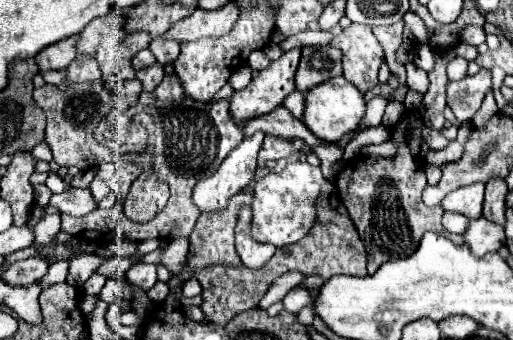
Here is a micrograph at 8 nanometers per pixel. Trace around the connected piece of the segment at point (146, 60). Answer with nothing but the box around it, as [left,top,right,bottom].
[132,50,156,70]

